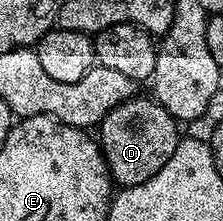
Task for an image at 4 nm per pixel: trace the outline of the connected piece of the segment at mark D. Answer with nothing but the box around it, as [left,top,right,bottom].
[97,95,181,189]

